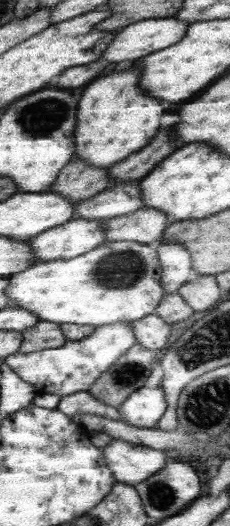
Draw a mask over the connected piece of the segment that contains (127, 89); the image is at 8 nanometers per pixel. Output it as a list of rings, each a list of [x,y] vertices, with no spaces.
[[[121,71],[110,73],[85,86],[81,95],[81,123],[77,123],[77,157],[85,159],[93,167],[111,167],[129,155],[141,151],[152,143],[161,127],[161,115],[165,109],[161,103],[145,95],[139,87],[139,73]]]

